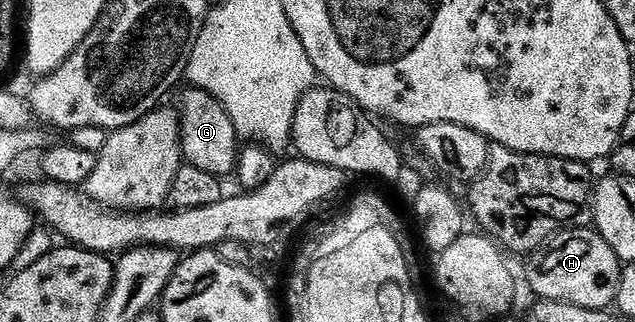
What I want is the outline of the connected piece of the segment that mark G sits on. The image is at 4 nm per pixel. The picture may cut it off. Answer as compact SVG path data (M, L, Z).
M186 88L178 98L176 113L183 159L191 166L204 168L204 172L209 174L233 175L238 164L240 137L220 100L203 90Z

